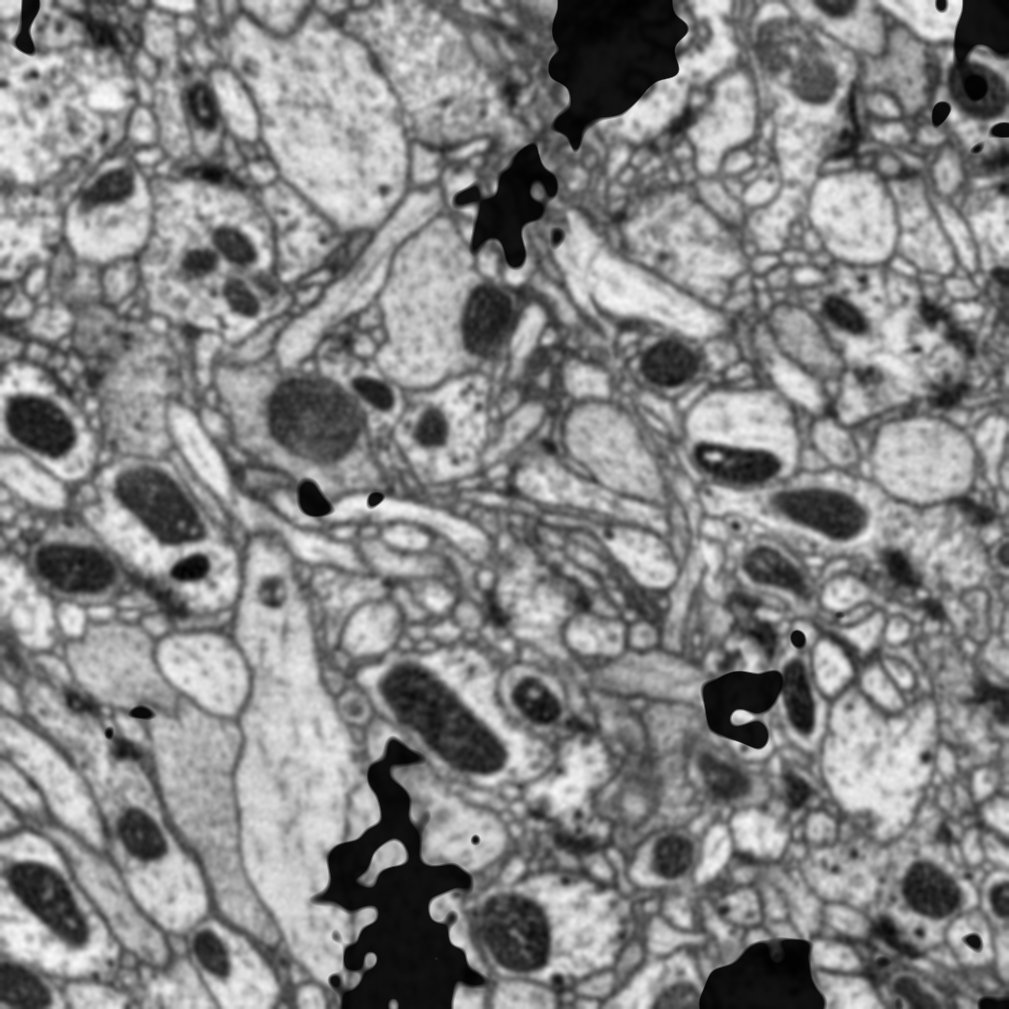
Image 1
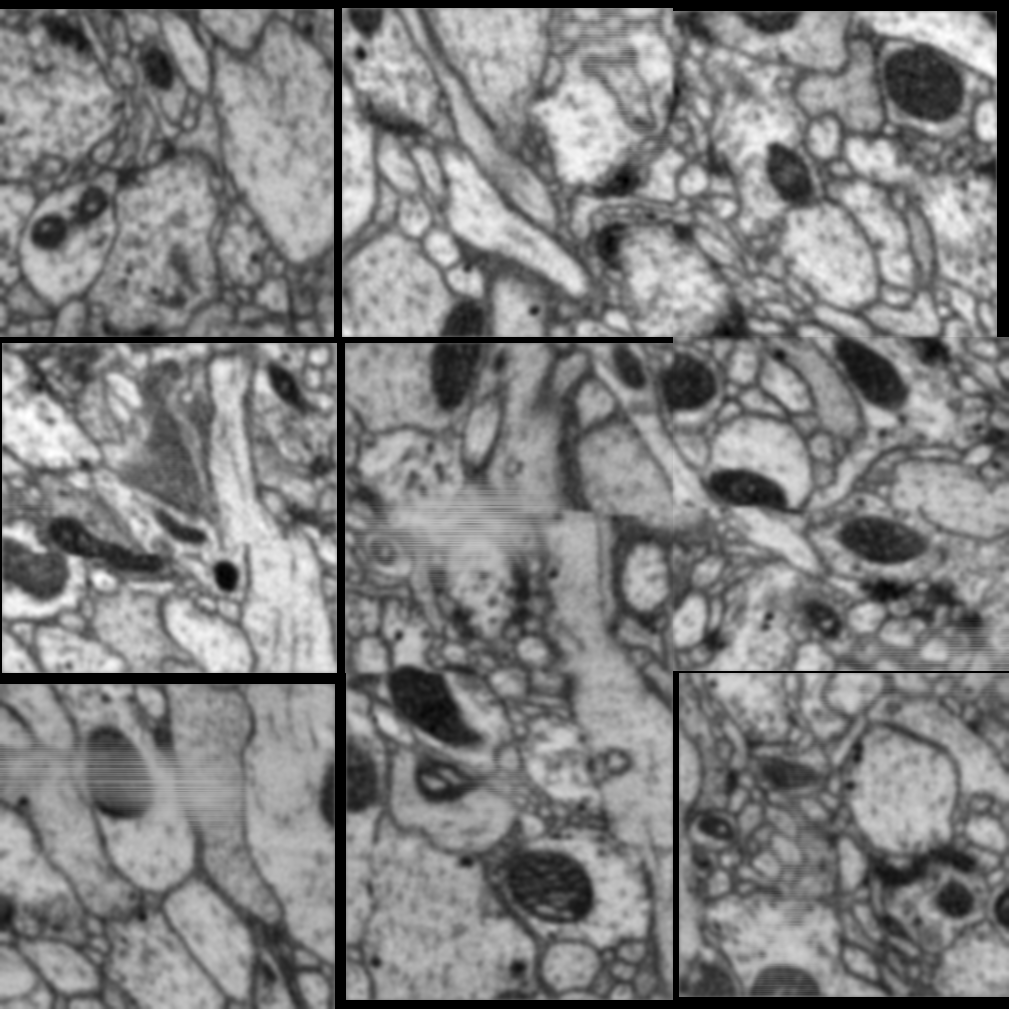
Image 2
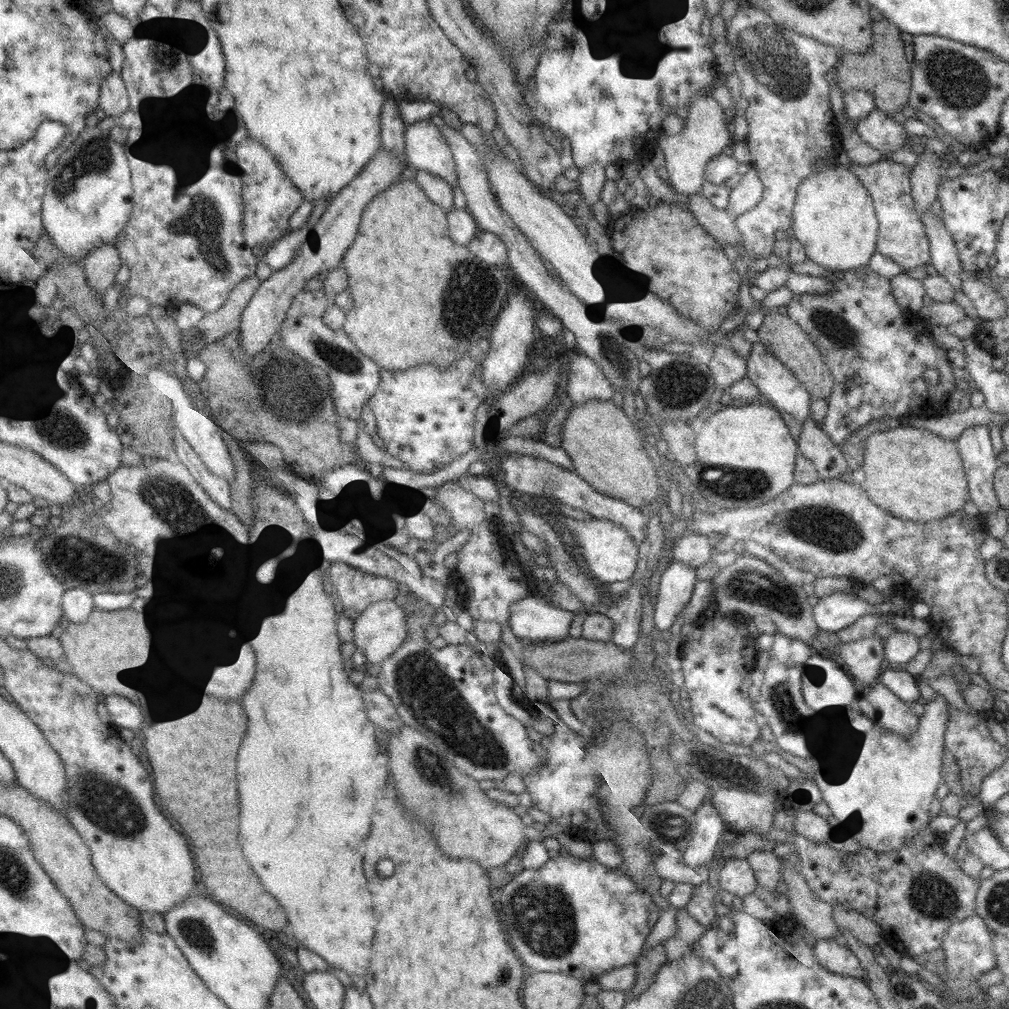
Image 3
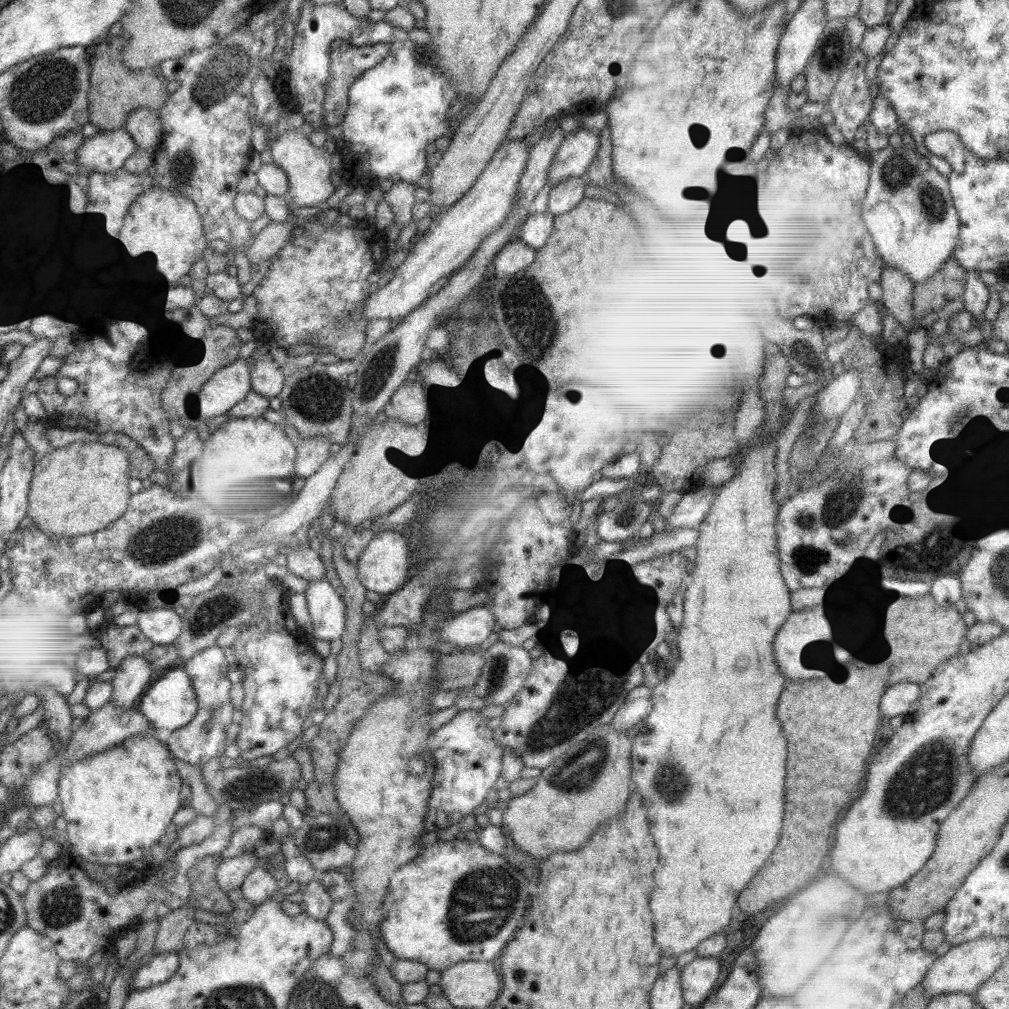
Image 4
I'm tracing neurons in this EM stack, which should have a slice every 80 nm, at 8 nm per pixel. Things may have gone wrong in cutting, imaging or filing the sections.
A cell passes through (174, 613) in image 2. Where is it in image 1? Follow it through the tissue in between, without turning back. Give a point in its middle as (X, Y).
(209, 668)

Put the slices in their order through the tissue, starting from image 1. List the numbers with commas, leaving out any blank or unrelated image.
1, 3, 4, 2

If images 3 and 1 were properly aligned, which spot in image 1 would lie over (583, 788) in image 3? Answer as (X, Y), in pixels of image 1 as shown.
(579, 791)

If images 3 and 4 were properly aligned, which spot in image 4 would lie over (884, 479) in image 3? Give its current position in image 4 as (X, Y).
(112, 490)

